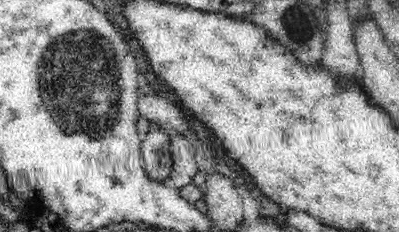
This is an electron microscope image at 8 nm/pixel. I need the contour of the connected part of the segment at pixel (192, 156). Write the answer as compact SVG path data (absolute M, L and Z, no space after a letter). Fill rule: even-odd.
M173 132L169 136L172 169L167 183L180 188L191 183L198 172L196 147L190 139L181 134Z

